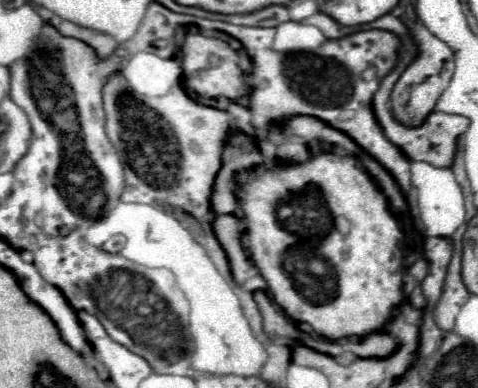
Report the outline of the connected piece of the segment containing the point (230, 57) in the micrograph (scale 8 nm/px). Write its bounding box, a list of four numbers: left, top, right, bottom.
[181,32,243,100]

